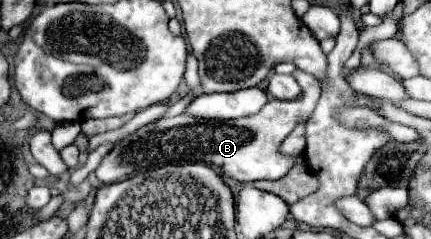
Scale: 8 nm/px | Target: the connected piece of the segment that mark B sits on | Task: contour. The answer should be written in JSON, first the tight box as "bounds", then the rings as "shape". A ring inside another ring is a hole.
{"bounds":[96,69,320,185],"shape":[[[296,69],[293,73],[302,87],[302,97],[294,101],[270,101],[264,109],[252,117],[232,119],[232,121],[200,121],[182,113],[178,117],[168,117],[140,127],[126,139],[114,143],[114,149],[102,159],[96,169],[96,177],[110,185],[128,179],[134,171],[146,173],[162,165],[180,165],[180,163],[206,163],[220,169],[222,175],[252,183],[258,179],[280,179],[292,165],[304,163],[300,157],[284,157],[278,153],[280,143],[296,127],[296,121],[306,121],[320,99],[320,83],[316,77]]]}

